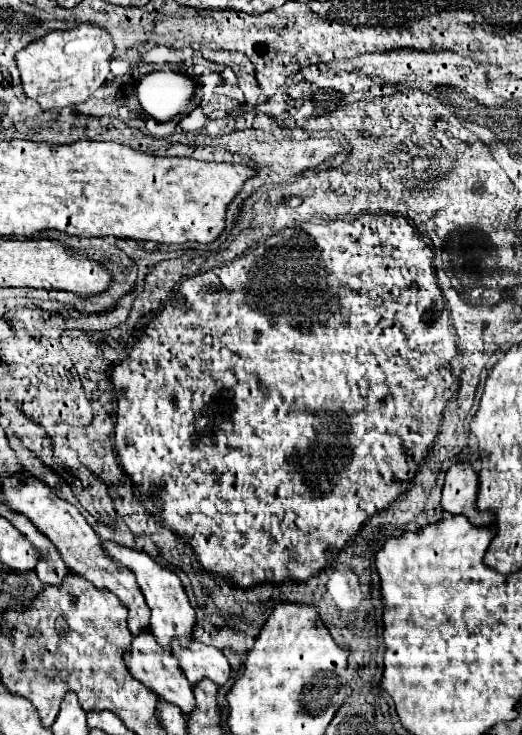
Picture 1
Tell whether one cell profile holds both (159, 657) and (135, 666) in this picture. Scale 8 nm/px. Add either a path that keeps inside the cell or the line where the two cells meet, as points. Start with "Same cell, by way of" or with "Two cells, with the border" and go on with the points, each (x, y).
Same cell, by way of (150, 659)

